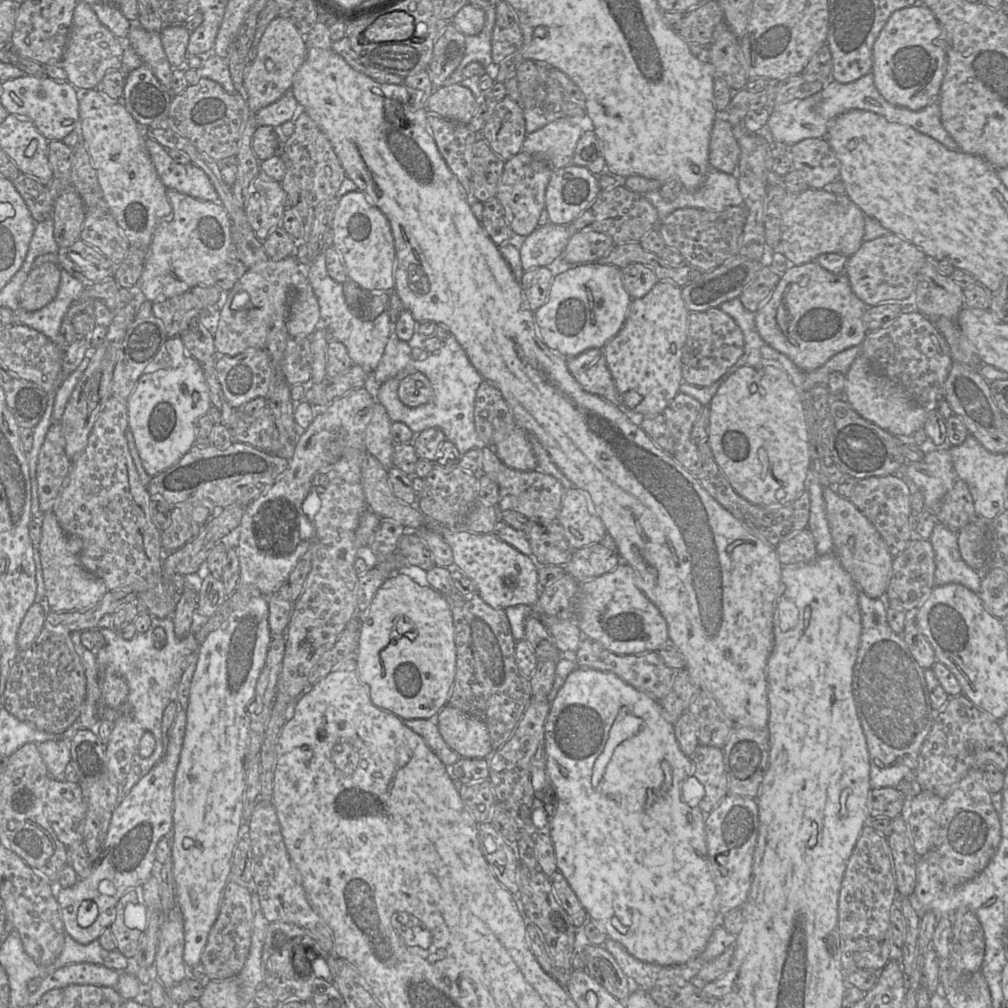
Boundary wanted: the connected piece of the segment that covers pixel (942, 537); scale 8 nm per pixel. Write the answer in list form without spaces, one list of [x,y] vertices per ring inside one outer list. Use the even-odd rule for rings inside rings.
[[[937,523],[929,540],[935,552],[935,586],[956,583],[978,593],[982,574],[963,560],[958,545],[958,532]]]

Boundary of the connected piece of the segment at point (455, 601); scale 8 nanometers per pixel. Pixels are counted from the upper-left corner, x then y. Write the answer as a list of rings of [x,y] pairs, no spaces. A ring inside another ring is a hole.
[[[452,591],[445,596],[452,612],[456,646],[456,673],[448,705],[480,718],[485,722],[494,750],[500,749],[511,737],[525,709],[533,698],[530,681],[517,667],[516,640],[504,609],[488,605],[477,592],[461,594]]]

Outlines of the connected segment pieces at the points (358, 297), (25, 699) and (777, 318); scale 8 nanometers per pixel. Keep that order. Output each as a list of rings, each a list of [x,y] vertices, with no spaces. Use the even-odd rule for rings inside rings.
[[[346,280],[342,286],[345,301],[356,317],[373,320],[388,309],[390,291],[370,292],[351,280]]]
[[[127,587],[107,591],[95,605],[79,610],[52,611],[48,610],[44,627],[35,641],[24,650],[19,650],[13,660],[4,691],[4,707],[21,721],[28,722],[38,730],[61,734],[66,731],[79,717],[86,696],[86,676],[80,657],[70,638],[72,631],[83,632],[96,628],[99,620],[105,615],[112,615],[118,608],[136,598],[138,593]]]
[[[811,261],[792,265],[781,275],[771,295],[755,313],[755,324],[770,347],[810,372],[839,352],[860,346],[866,335],[863,323],[866,308],[852,291],[845,274],[833,274],[817,261]]]

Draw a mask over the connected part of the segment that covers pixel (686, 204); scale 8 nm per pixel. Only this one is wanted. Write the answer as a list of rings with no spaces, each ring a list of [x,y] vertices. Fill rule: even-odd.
[[[710,168],[703,184],[694,191],[683,190],[671,201],[664,200],[658,191],[643,194],[656,208],[660,221],[677,209],[697,208],[721,211],[730,206],[743,205],[737,174]]]

